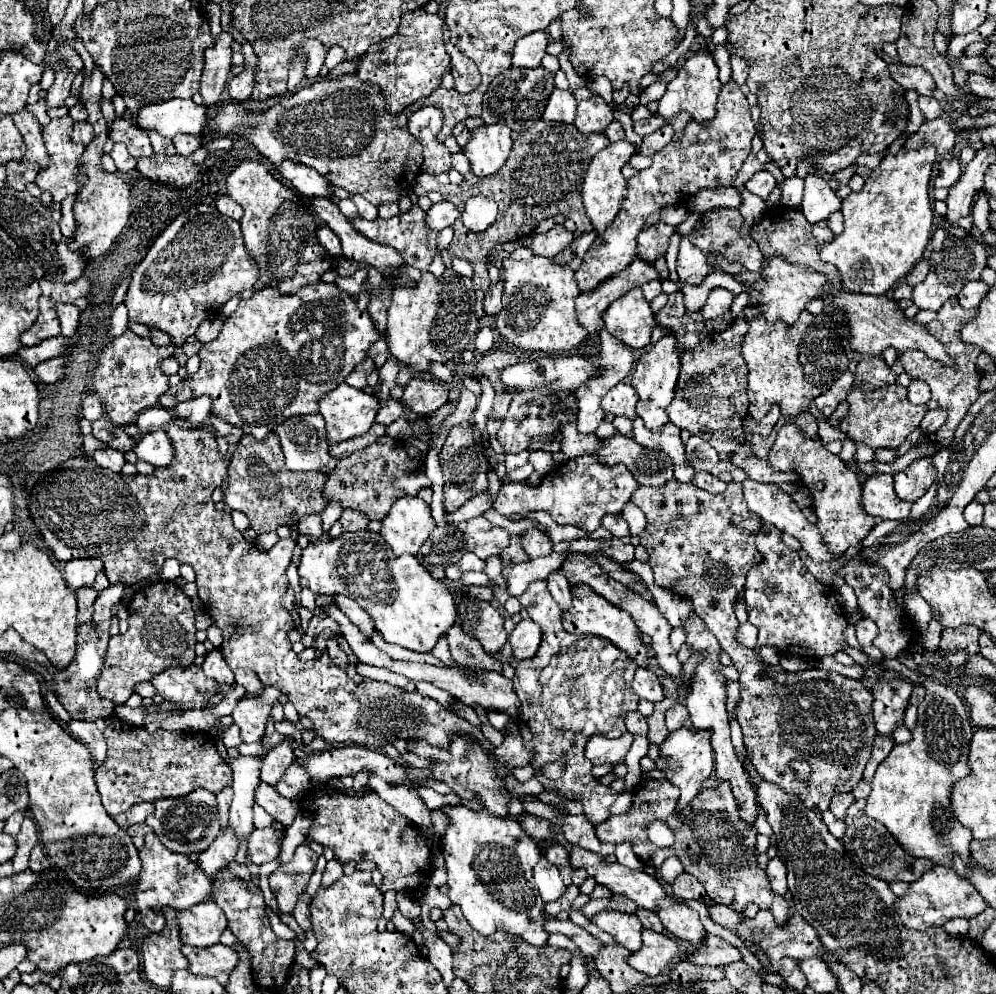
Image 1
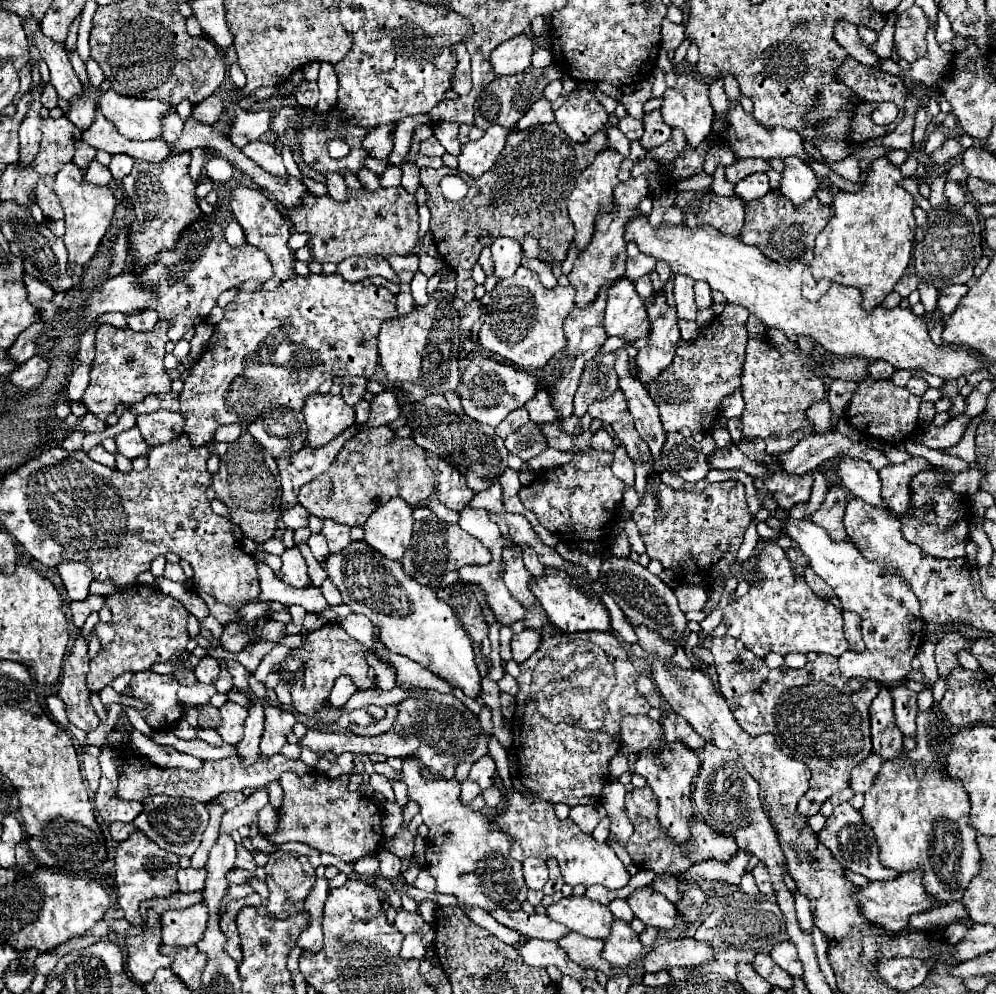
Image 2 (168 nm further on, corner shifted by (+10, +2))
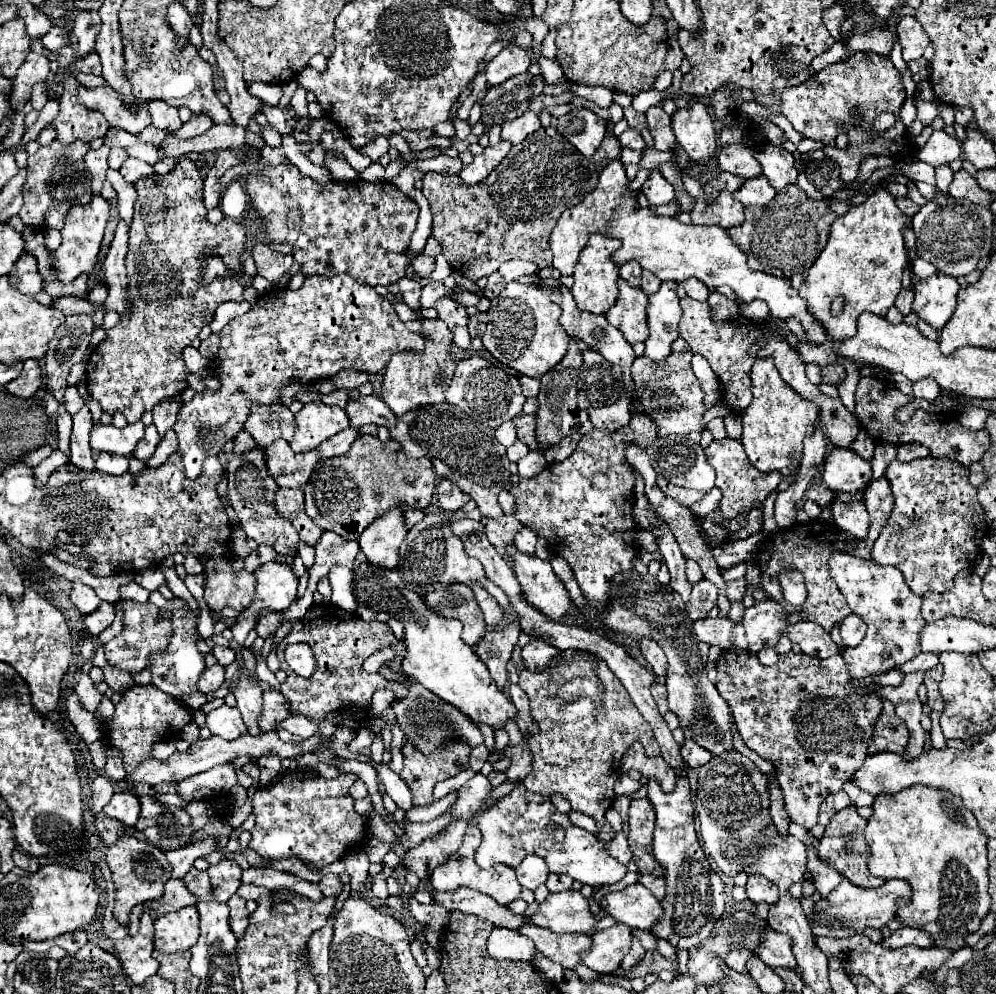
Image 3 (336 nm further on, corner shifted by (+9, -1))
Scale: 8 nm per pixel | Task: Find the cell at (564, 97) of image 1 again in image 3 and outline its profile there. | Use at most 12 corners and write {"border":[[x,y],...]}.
{"border":[[536,113],[502,123],[500,137],[512,145],[522,143],[540,129]]}

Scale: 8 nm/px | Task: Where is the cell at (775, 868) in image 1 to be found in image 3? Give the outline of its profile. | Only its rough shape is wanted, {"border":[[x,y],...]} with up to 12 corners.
{"border":[[762,875],[748,877],[746,893],[754,905],[772,905],[778,887]]}

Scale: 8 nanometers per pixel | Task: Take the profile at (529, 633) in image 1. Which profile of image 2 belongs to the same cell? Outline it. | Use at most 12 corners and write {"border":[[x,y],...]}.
{"border":[[535,630],[513,634],[511,652],[517,664],[539,648]]}

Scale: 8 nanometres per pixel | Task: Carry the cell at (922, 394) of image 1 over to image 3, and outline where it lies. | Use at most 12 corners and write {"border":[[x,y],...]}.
{"border":[[934,379],[914,383],[914,397],[936,401],[940,387]]}

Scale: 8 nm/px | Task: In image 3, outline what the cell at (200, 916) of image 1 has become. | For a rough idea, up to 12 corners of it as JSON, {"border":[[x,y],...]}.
{"border":[[194,905],[156,919],[154,947],[188,951],[200,937]]}

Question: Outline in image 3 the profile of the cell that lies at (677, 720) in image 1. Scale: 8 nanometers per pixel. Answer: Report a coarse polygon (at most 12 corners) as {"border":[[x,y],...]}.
{"border":[[686,739],[682,757],[692,769],[712,759],[710,751]]}

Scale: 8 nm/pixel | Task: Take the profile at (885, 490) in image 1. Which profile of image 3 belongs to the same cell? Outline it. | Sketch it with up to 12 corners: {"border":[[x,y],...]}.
{"border":[[832,449],[822,479],[832,491],[856,493],[872,467],[854,451]]}

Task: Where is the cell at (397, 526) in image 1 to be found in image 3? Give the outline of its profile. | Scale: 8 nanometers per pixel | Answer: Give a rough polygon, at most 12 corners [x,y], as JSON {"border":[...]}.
{"border":[[390,509],[364,529],[358,545],[370,565],[396,569],[408,531]]}

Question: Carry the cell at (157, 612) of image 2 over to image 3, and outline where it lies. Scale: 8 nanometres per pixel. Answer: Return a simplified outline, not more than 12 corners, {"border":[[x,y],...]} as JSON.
{"border":[[118,601],[124,631],[104,645],[110,665],[128,673],[162,651],[170,623],[150,601]]}

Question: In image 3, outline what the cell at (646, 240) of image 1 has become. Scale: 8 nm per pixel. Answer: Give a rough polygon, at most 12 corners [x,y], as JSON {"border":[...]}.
{"border":[[624,263],[620,277],[632,287],[640,287],[642,267],[638,263]]}

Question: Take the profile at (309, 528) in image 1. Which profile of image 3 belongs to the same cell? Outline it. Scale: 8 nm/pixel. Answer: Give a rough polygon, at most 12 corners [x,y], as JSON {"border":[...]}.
{"border":[[278,489],[274,505],[306,545],[322,529],[304,511],[302,489]]}

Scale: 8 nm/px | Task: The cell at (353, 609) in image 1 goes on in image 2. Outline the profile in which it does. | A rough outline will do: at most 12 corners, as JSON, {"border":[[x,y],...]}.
{"border":[[329,580],[323,582],[321,592],[331,606],[343,604],[341,594]]}

